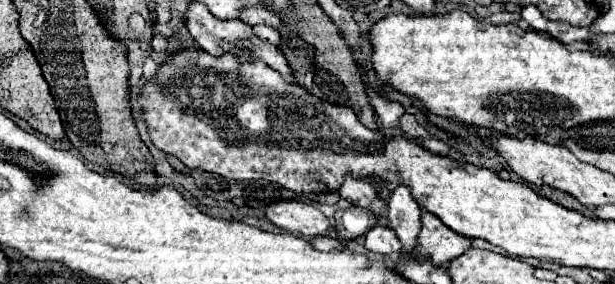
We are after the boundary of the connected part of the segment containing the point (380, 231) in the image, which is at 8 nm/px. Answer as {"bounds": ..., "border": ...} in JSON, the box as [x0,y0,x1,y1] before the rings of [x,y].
{"bounds":[365,225,401,255],"border":[[[375,225],[365,235],[365,249],[379,253],[379,255],[395,255],[401,251],[401,241],[397,239],[395,231],[383,225]]]}

